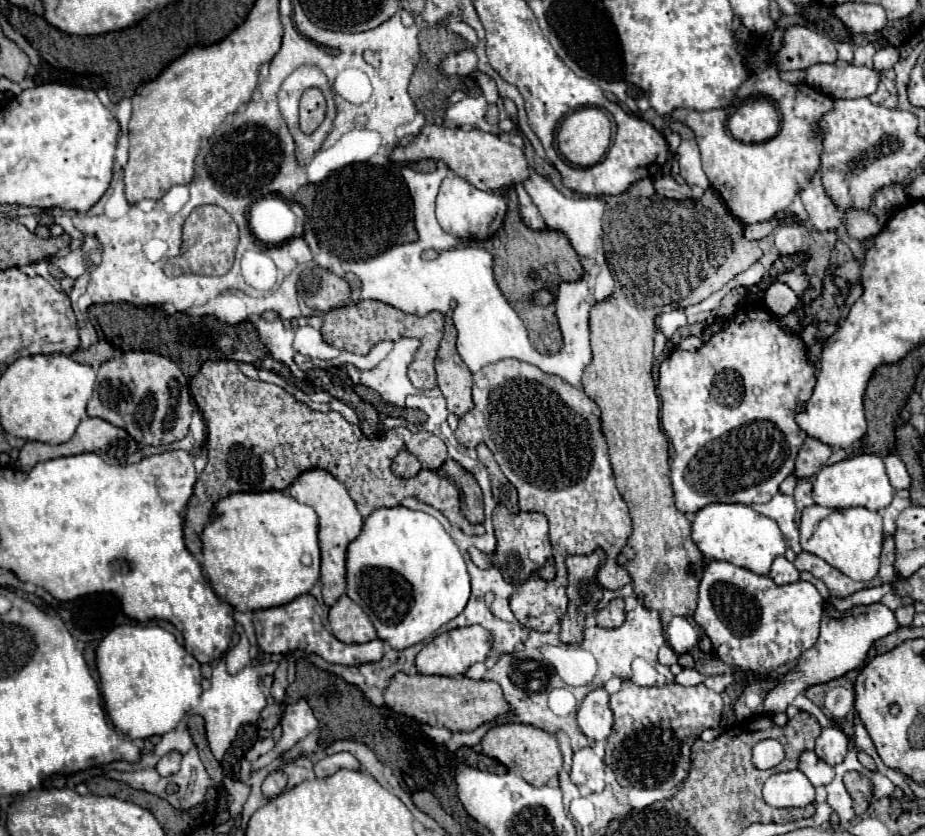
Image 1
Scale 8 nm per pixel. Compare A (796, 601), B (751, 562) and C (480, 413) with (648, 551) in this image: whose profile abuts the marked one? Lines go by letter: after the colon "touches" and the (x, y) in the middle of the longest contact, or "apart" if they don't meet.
A: touches (697, 590)
B: touches (696, 544)
C: touches (611, 464)

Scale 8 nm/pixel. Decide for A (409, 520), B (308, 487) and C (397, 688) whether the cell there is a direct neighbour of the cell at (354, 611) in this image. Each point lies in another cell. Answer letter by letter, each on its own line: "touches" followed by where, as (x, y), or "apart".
A: touches (364, 612)
B: touches (336, 601)
C: apart

